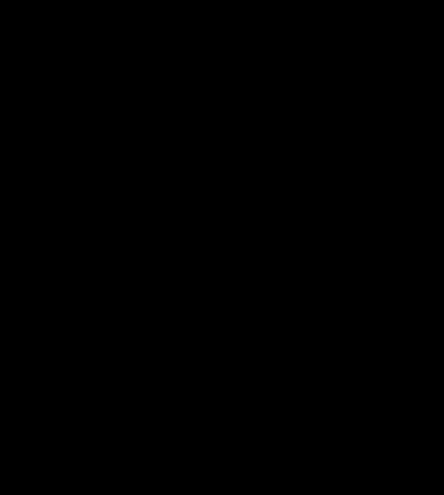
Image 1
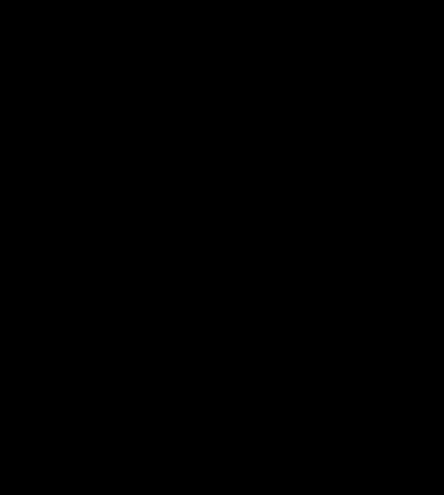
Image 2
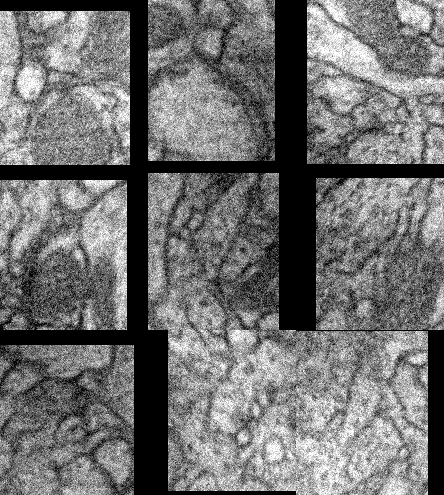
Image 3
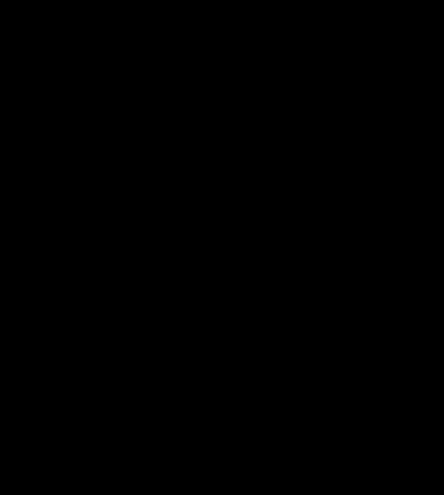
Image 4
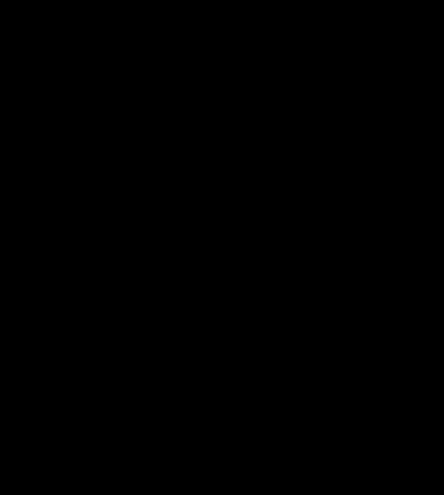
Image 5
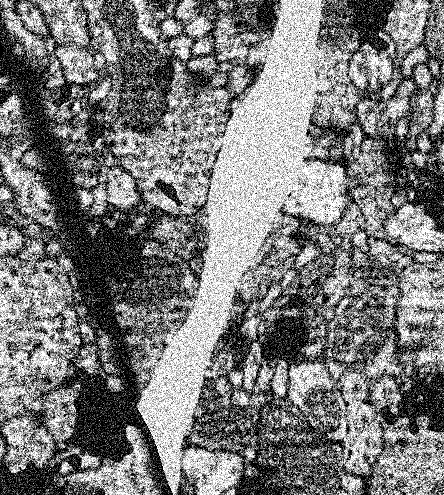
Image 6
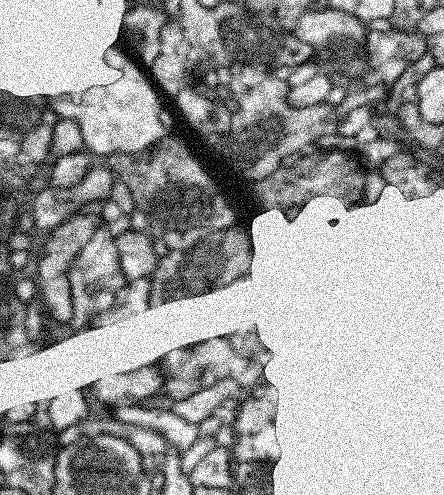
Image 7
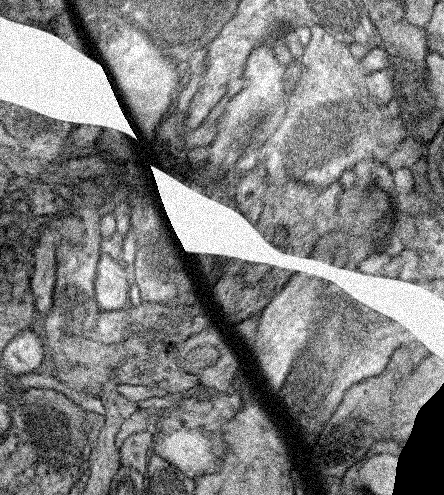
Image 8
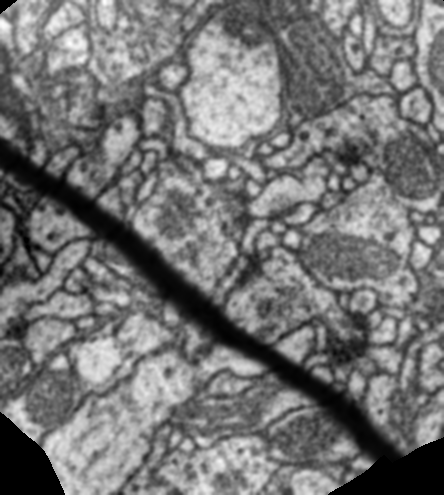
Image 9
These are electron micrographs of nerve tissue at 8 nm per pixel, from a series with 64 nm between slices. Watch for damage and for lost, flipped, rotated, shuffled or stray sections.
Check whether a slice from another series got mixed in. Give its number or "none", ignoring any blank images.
6

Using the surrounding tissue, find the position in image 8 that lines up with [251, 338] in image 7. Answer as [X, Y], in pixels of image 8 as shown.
[198, 353]

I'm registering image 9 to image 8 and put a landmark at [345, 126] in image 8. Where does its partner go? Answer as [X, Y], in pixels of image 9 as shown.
[362, 262]

